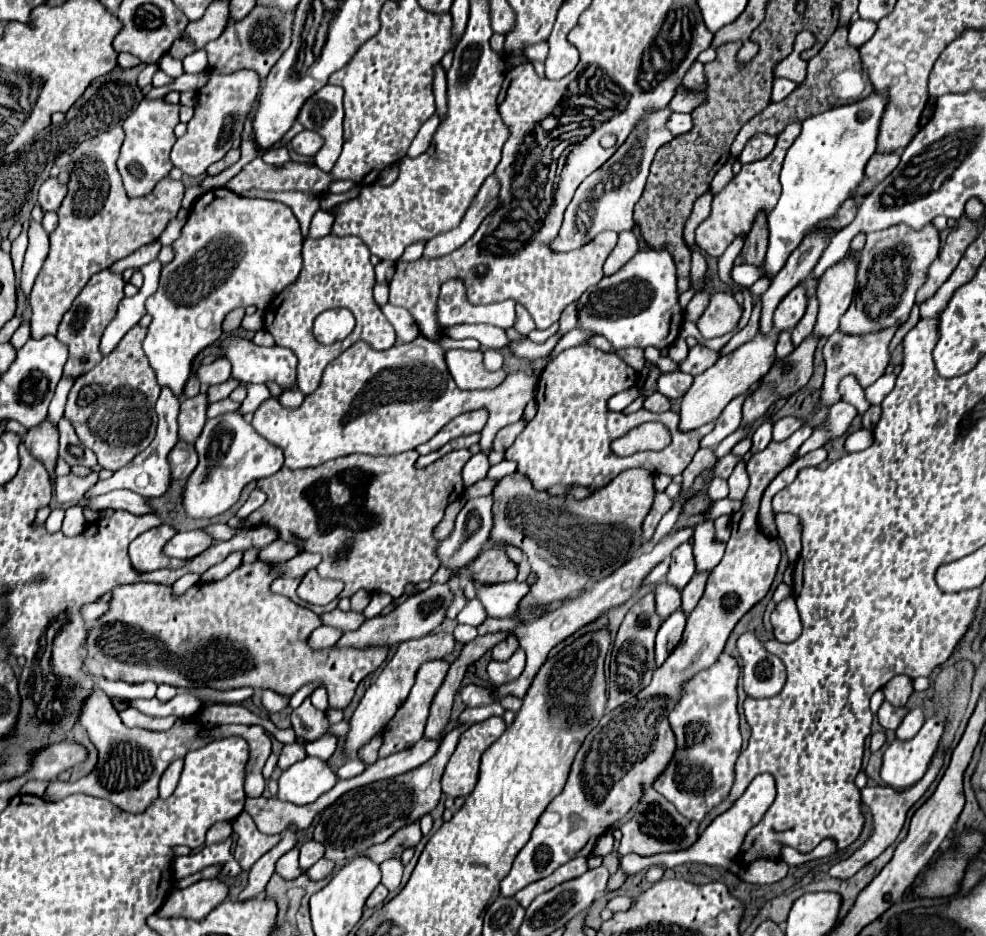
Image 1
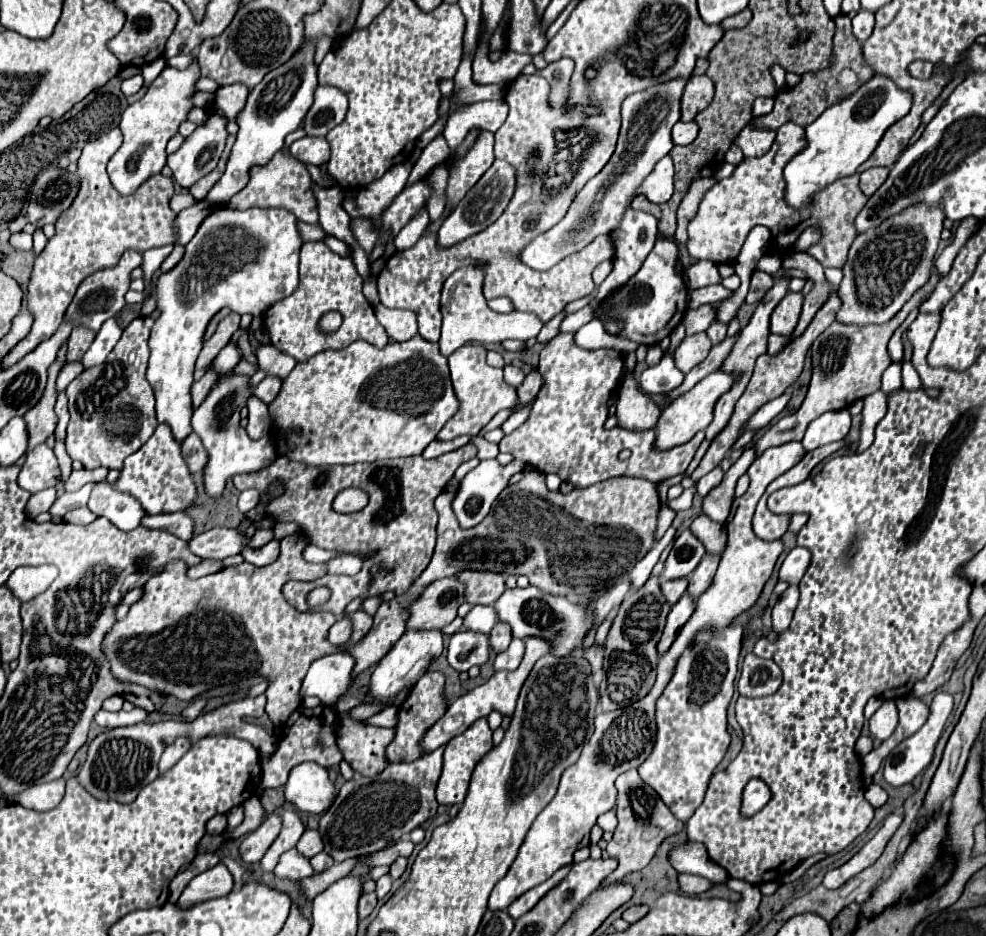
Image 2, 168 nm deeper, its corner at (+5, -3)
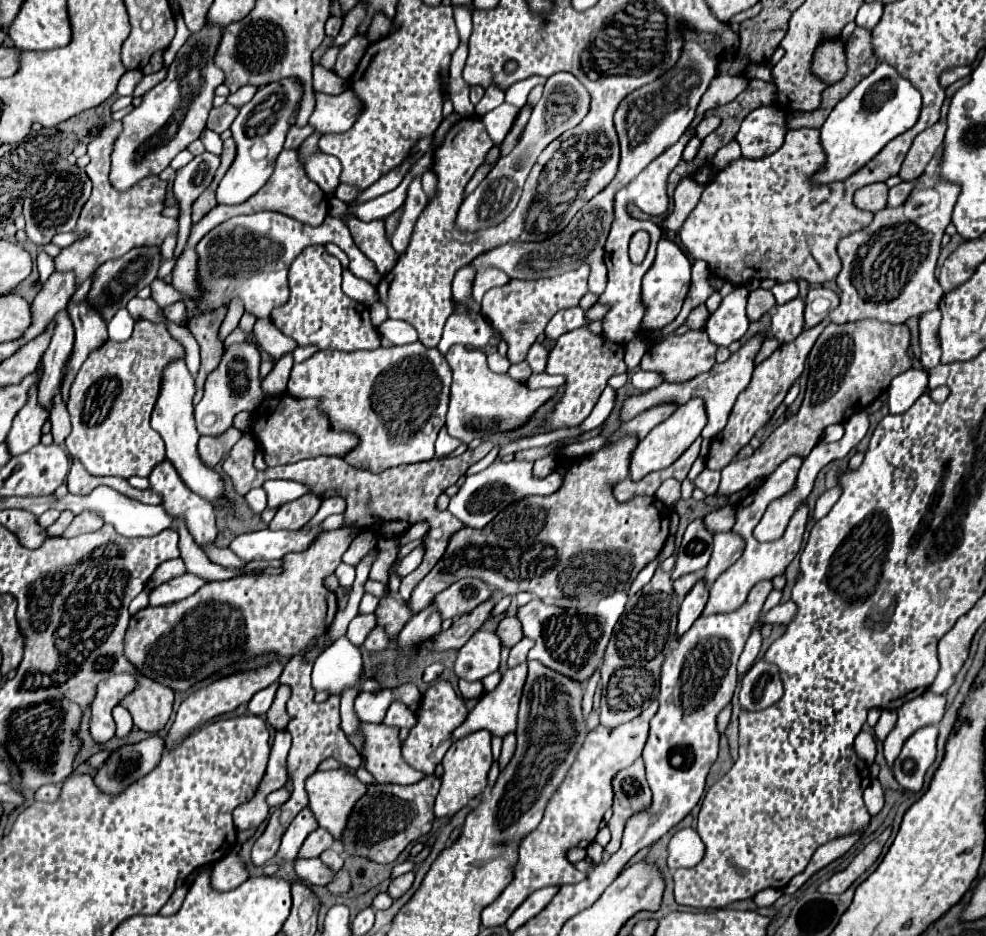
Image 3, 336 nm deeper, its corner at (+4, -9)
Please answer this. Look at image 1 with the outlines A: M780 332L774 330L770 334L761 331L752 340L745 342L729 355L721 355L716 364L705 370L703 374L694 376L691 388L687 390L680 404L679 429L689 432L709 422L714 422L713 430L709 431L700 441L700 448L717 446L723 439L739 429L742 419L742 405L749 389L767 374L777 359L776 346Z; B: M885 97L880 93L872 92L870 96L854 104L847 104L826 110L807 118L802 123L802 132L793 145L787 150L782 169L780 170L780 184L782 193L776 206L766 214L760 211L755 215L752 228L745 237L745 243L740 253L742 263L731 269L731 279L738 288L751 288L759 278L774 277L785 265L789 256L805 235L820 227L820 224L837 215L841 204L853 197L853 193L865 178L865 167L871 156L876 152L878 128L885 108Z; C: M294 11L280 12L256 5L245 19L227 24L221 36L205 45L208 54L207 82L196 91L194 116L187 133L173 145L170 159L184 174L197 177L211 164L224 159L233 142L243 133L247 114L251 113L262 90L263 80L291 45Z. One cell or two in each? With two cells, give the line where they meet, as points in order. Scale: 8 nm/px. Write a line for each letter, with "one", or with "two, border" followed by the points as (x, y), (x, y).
A: two, border (745, 395), (737, 395), (714, 421)
B: two, border (767, 214), (768, 236), (763, 261), (760, 265), (743, 262)
C: two, border (209, 72), (229, 73), (245, 67), (253, 69), (263, 79)

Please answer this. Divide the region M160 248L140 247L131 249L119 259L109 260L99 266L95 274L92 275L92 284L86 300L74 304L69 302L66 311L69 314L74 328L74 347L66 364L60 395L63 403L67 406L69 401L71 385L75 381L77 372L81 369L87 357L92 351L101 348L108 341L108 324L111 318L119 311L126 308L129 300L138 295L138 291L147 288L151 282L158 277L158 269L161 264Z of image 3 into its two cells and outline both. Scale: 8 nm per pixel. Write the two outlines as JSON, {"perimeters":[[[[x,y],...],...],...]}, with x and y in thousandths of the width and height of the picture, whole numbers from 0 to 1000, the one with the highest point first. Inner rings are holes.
{"perimeters":[[[[142,264],[133,266],[121,277],[104,281],[93,294],[91,311],[87,315],[89,326],[103,339],[103,342],[106,342],[108,346],[111,346],[121,330],[128,329],[131,321],[140,315],[141,310],[152,306],[153,301],[160,296],[163,280],[162,265]]],[[[88,321],[75,325],[70,323],[67,332],[70,335],[75,350],[75,371],[67,389],[61,422],[64,431],[68,434],[72,411],[76,407],[78,397],[82,394],[88,381],[93,375],[102,372],[110,364],[110,346],[99,338],[88,324]]]]}

